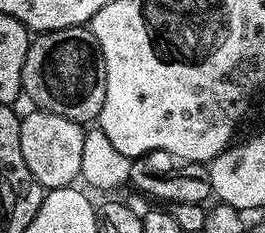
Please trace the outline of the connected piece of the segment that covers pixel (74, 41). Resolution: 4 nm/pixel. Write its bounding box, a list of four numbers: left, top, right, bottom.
[20,25,107,123]

